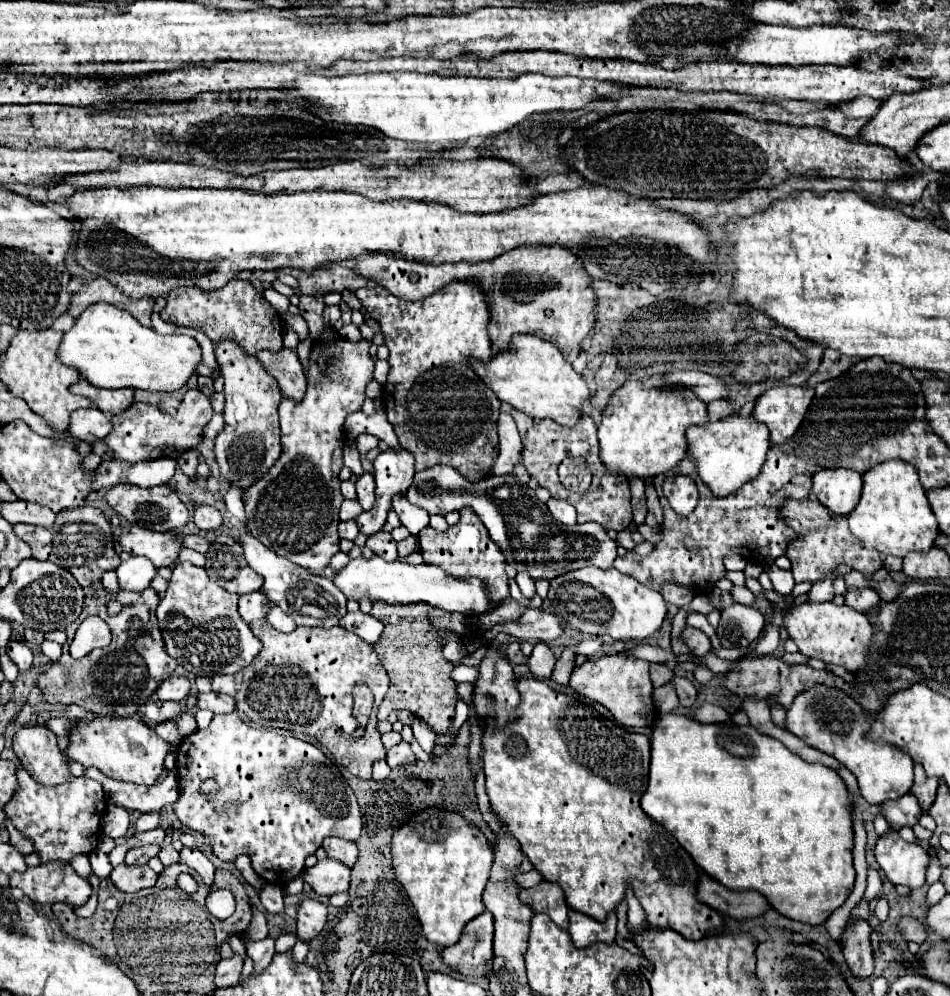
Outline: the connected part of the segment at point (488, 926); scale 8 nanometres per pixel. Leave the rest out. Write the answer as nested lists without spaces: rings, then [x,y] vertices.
[[[484,911],[482,915],[474,917],[460,941],[452,947],[444,947],[440,951],[442,961],[448,963],[452,969],[460,971],[462,975],[476,975],[482,977],[492,969],[492,935],[494,923],[492,913]]]

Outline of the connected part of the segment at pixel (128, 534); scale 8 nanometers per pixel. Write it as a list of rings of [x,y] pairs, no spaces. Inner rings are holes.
[[[134,524],[122,527],[118,543],[122,551],[130,551],[132,555],[148,557],[158,569],[172,565],[182,547],[182,539],[172,533],[156,533],[156,531],[140,529]]]

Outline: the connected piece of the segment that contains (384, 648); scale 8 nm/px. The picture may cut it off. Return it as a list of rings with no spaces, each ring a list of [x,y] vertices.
[[[374,601],[372,605],[370,615],[384,623],[384,633],[374,643],[374,649],[390,677],[390,689],[379,706],[377,718],[383,721],[392,709],[406,709],[426,721],[440,737],[452,729],[454,721],[454,681],[450,679],[454,665],[442,655],[442,641],[446,635],[454,635],[458,639],[462,639],[462,635],[434,627],[428,617],[430,609],[432,607],[426,603],[388,605],[384,601]]]

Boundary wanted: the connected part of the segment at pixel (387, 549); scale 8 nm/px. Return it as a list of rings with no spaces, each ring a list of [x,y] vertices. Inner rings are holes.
[[[378,531],[374,535],[368,537],[368,543],[366,543],[368,549],[374,551],[374,555],[380,555],[382,559],[386,561],[394,561],[396,559],[396,547],[394,547],[394,539],[390,533],[386,531]]]

